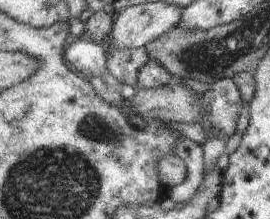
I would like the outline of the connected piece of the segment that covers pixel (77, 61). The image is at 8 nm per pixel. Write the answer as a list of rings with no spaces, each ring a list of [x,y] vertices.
[[[83,35],[70,42],[66,56],[75,69],[80,69],[87,76],[101,76],[109,72],[108,52],[105,42],[93,41]]]

